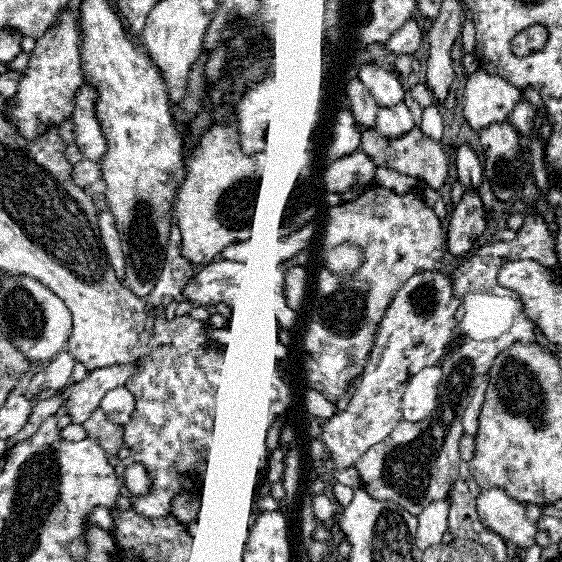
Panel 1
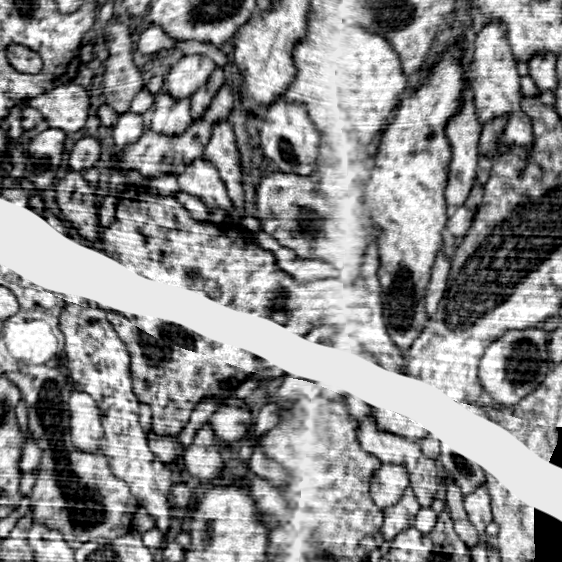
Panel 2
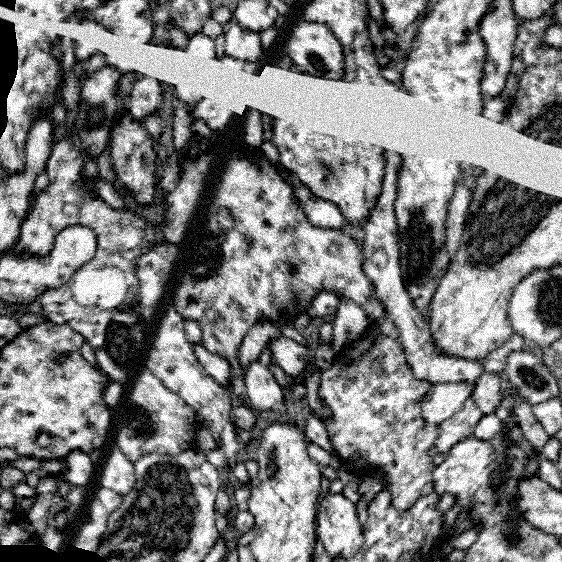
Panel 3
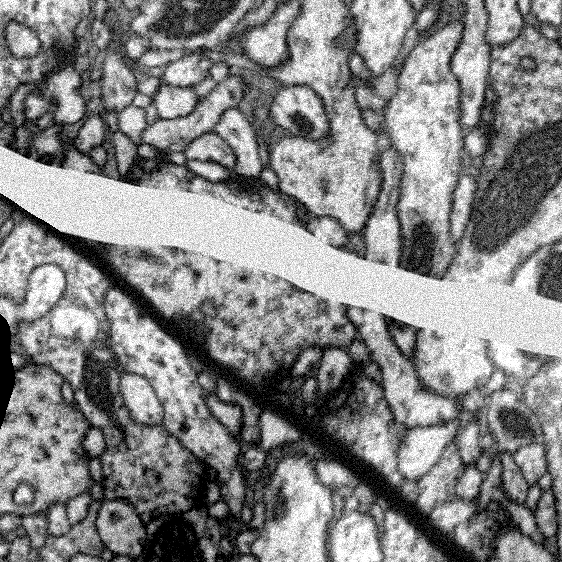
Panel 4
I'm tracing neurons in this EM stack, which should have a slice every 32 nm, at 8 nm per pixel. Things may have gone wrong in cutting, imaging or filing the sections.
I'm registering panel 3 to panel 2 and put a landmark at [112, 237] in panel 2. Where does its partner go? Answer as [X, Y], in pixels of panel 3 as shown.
[175, 200]

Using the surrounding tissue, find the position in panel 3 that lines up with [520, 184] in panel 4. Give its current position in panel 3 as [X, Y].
[516, 201]

